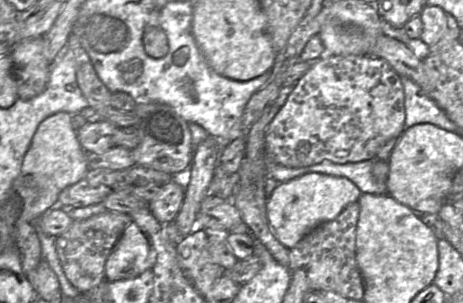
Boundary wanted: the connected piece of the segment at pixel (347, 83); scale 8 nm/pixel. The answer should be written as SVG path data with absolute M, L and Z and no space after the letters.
M371 55L359 56L324 56L293 86L286 102L269 124L264 142L267 161L290 168L306 167L322 162L336 164L355 163L376 159L376 153L384 144L392 139L398 139L405 130L404 92L400 76L383 59Z

